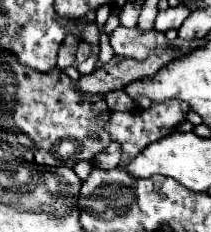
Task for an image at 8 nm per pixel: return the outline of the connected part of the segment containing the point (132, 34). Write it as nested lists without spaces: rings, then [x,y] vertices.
[[[117,27],[111,35],[109,35],[109,43],[115,51],[115,55],[123,55],[123,57],[133,57],[137,61],[147,59],[147,55],[153,49],[161,49],[165,47],[167,39],[161,31],[147,31],[141,33],[137,29],[127,29],[127,27]]]

